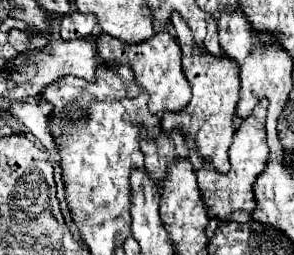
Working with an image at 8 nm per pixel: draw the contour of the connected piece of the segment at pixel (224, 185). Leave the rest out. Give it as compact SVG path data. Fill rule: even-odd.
M259 100L253 114L249 118L245 118L241 122L239 130L235 132L233 146L229 148L231 170L227 174L215 172L213 166L205 164L205 160L203 160L203 168L197 172L199 190L203 190L203 202L207 202L207 210L211 210L213 218L227 220L237 210L247 212L247 214L253 214L253 210L255 210L253 182L263 172L263 168L267 164L267 154L269 154L269 148L265 142L265 110L267 110L267 100L265 102Z

